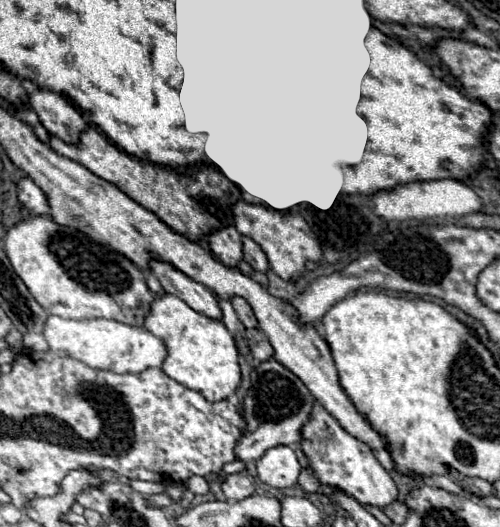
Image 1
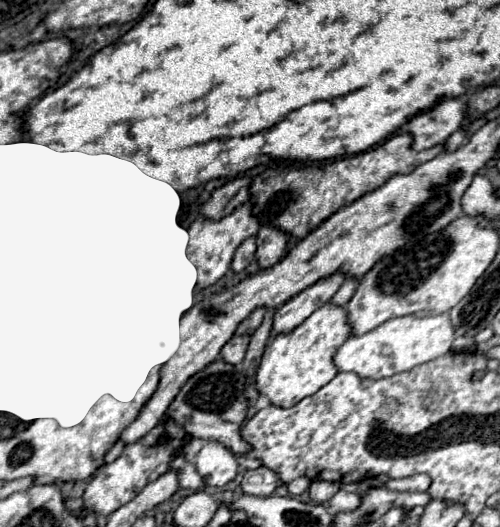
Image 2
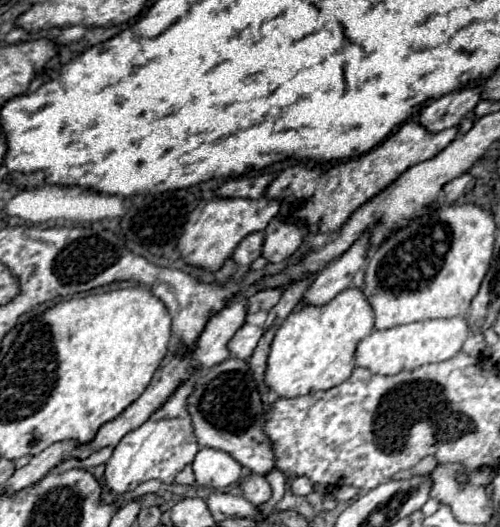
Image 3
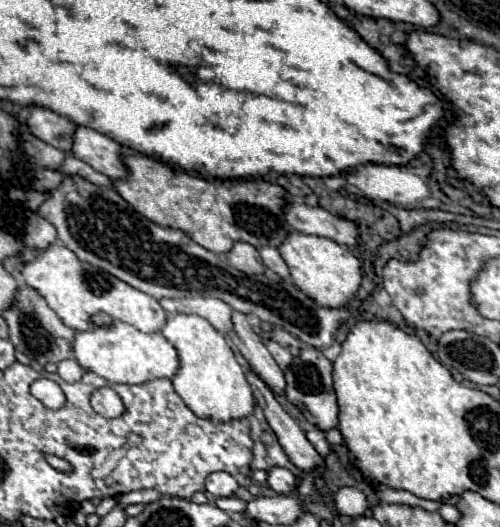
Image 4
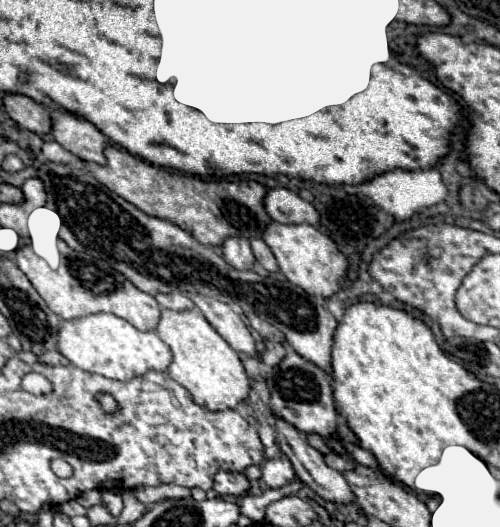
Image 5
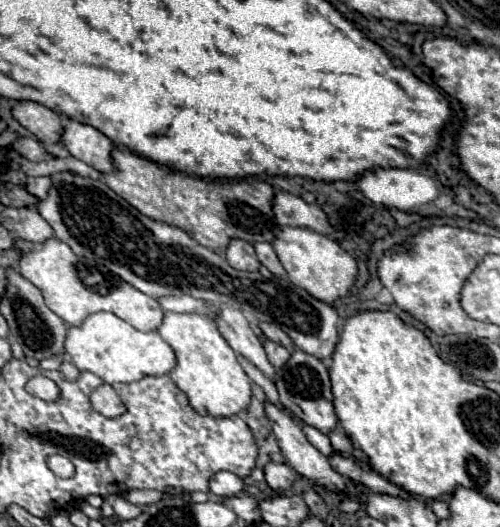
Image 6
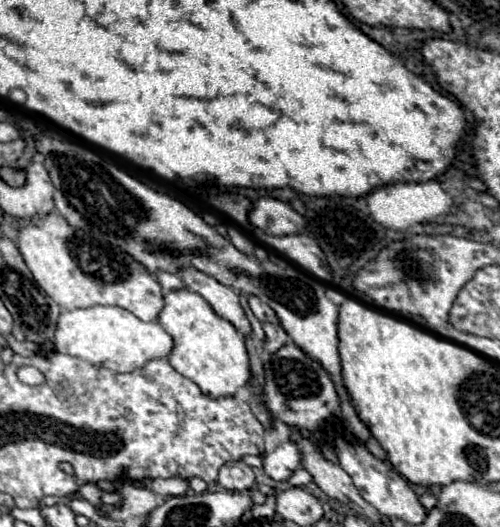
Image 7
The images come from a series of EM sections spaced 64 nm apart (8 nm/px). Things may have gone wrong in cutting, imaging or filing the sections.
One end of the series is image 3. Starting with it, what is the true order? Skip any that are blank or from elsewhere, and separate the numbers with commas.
3, 1, 2, 7, 5, 6, 4

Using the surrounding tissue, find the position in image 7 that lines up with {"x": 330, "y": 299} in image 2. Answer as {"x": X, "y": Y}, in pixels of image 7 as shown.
{"x": 176, "y": 279}

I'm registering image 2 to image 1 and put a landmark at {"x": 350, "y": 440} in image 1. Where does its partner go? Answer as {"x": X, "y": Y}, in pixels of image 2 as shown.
{"x": 142, "y": 438}

